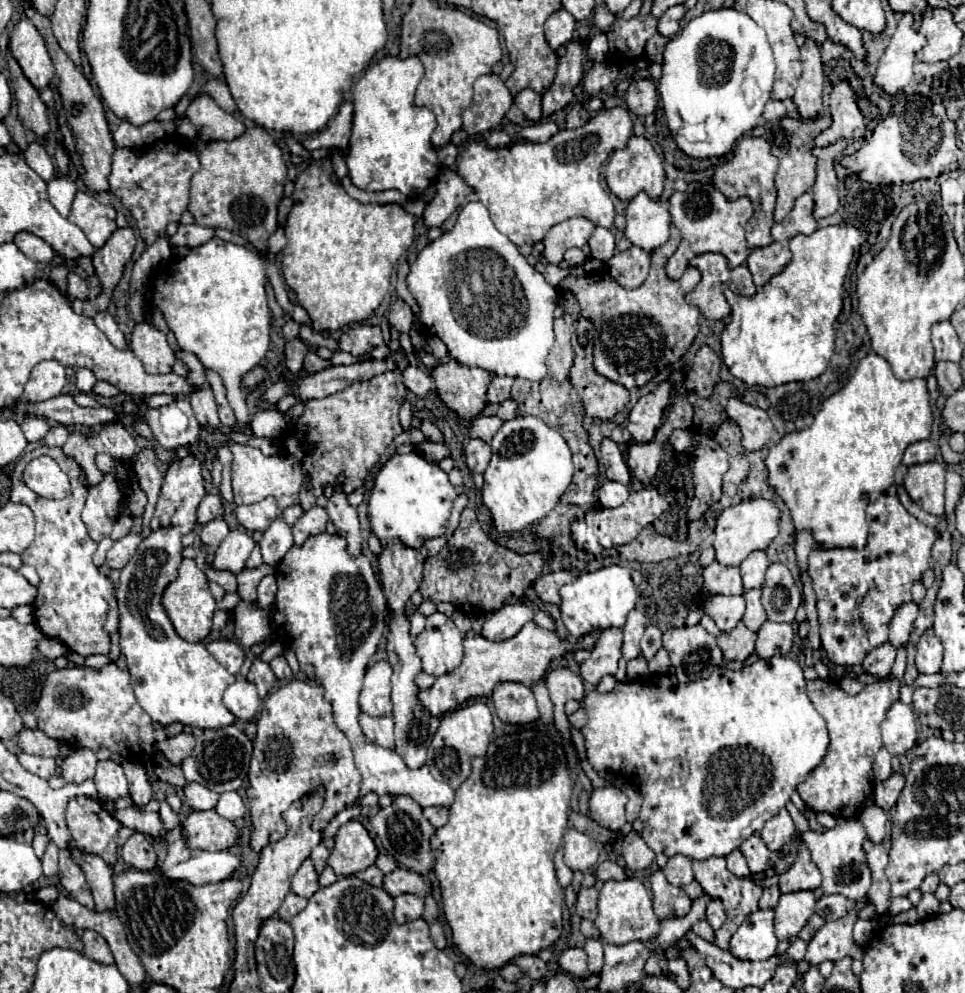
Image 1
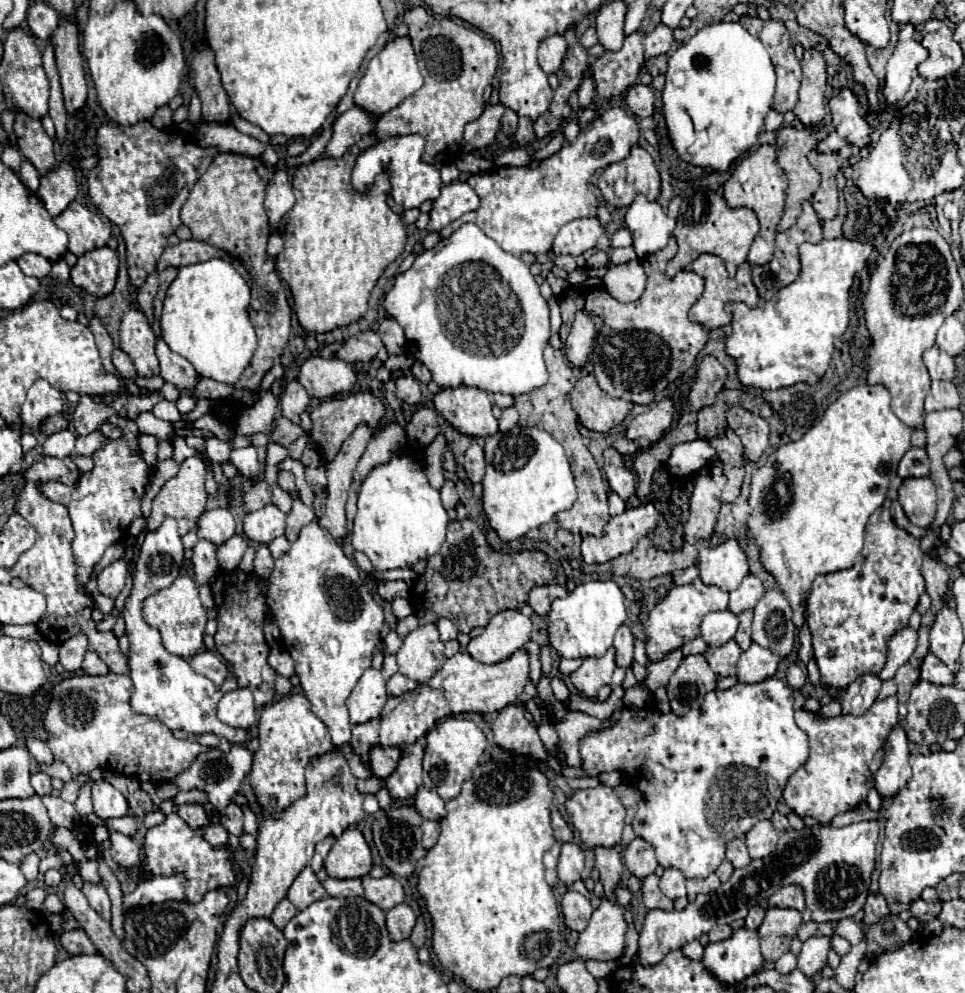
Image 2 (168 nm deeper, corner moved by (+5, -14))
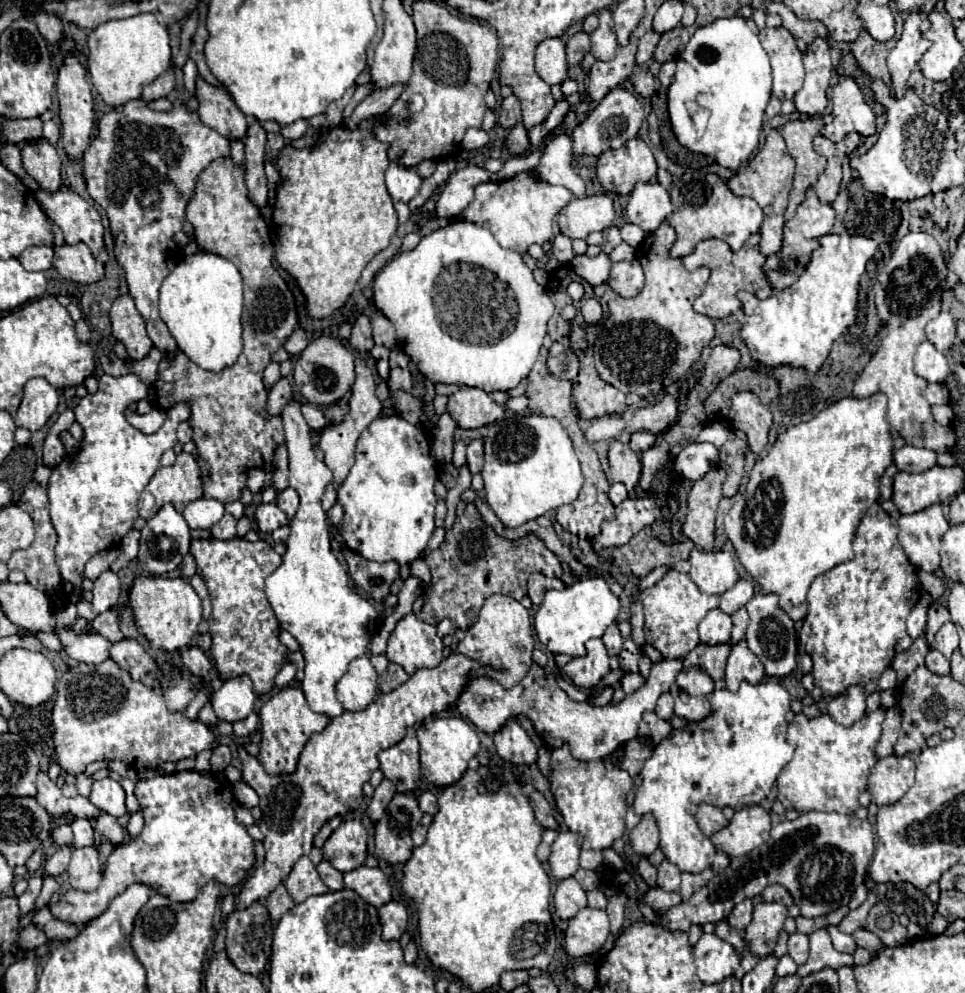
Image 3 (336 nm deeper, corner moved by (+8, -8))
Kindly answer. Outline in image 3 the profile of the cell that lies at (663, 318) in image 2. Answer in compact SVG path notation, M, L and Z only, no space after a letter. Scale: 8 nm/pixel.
M664 221L656 233L646 235L636 247L636 257L646 273L646 285L636 297L618 297L606 283L594 287L594 295L606 307L602 333L598 333L594 341L596 371L602 381L622 393L636 393L642 399L648 399L678 381L714 337L712 319L698 315L692 309L694 299L702 293L710 277L710 269L702 267L688 271L682 265L682 259L672 259L668 251L674 241L676 233Z

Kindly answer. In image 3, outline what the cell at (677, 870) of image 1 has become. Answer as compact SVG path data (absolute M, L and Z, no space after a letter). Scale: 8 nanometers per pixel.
M664 859L658 867L658 887L664 891L678 891L680 889L680 869L678 865Z

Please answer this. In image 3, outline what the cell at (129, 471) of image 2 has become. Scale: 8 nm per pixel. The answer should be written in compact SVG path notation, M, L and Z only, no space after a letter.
M136 375L98 379L100 387L94 395L86 395L74 407L76 423L84 429L84 439L76 455L66 455L60 465L52 469L48 481L50 517L58 533L56 561L62 577L72 583L74 591L82 593L84 565L102 549L118 547L122 537L138 519L138 497L158 469L160 455L174 447L176 427L192 417L190 403L180 405L180 419L166 421L154 435L144 435L134 429L124 411L130 403L146 397L148 387Z

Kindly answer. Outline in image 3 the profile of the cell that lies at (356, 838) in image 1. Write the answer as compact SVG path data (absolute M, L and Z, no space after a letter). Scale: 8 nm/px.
M346 819L324 843L324 859L342 873L352 871L366 861L366 841L368 833L364 825L356 819Z

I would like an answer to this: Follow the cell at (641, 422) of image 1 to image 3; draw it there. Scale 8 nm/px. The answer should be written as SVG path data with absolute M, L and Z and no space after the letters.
M664 395L660 403L634 411L632 419L626 423L626 431L628 433L648 431L652 435L660 435L676 421L676 413L678 413L678 401L672 395Z

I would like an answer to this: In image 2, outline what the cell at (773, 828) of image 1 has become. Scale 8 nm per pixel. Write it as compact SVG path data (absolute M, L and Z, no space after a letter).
M771 821L757 823L745 835L745 843L753 859L767 857L777 847L777 841L779 841L779 835L777 835L777 829L771 825Z

